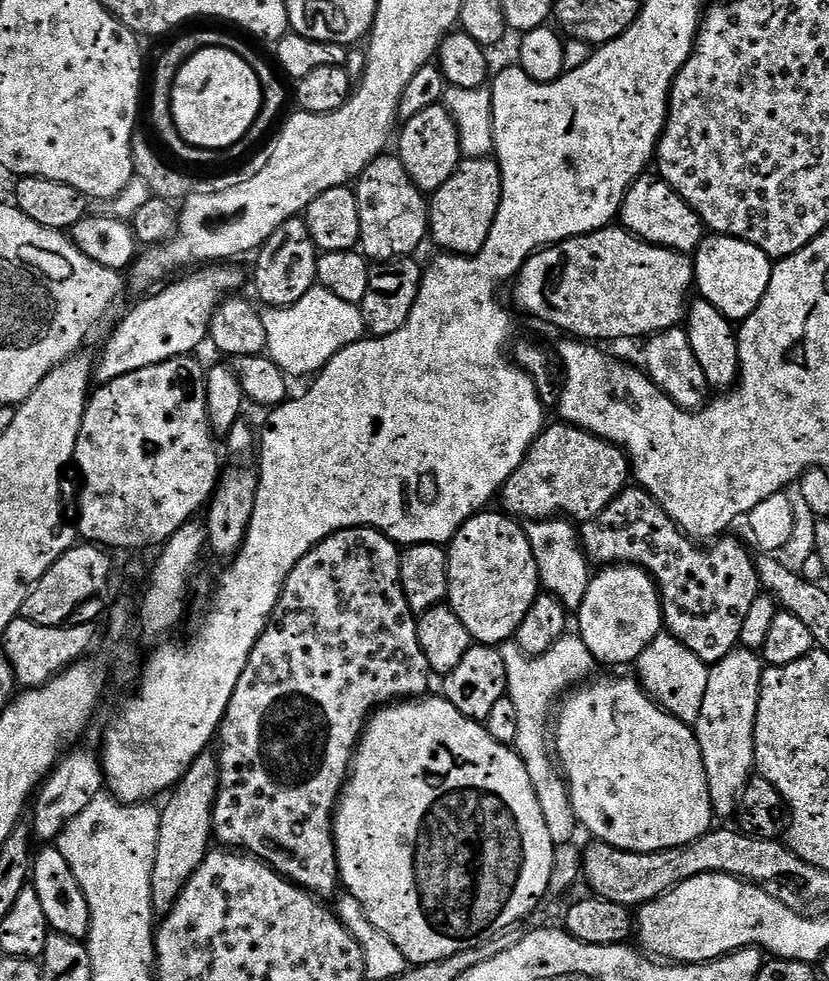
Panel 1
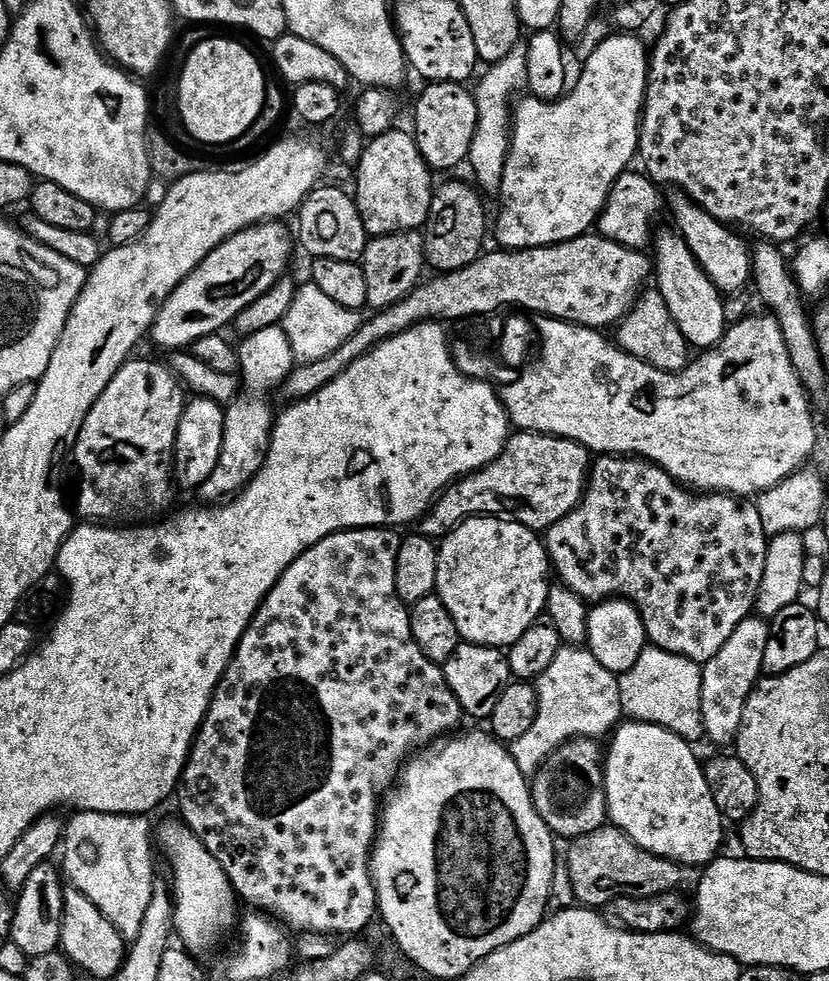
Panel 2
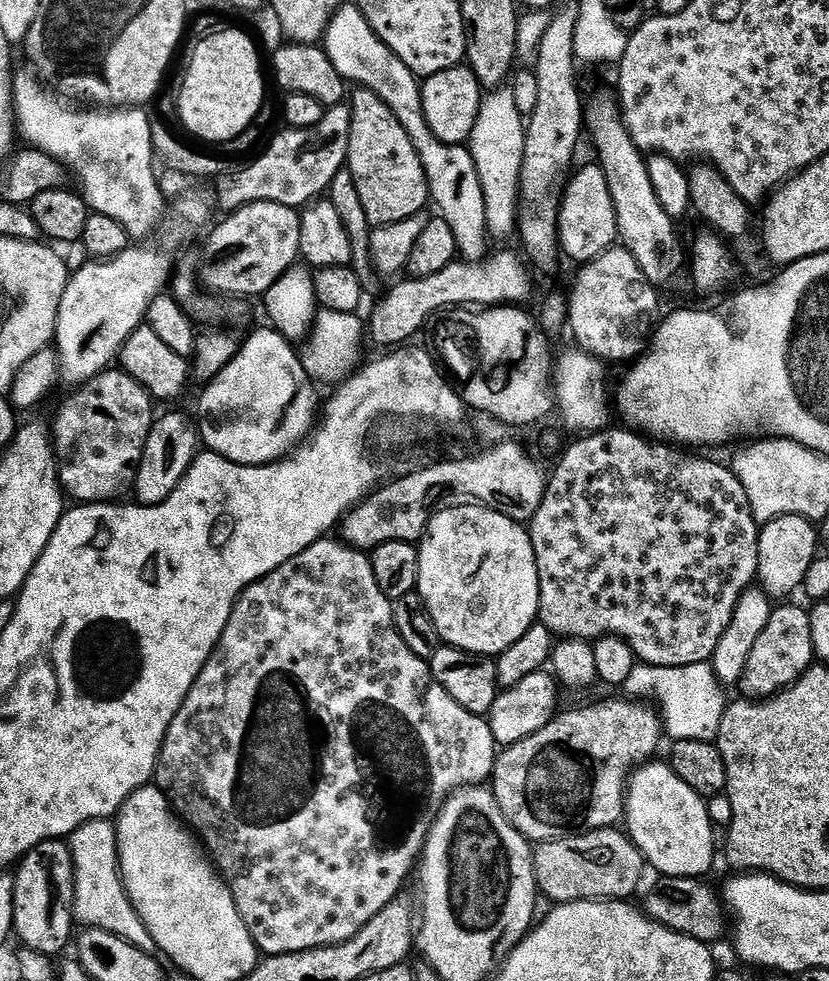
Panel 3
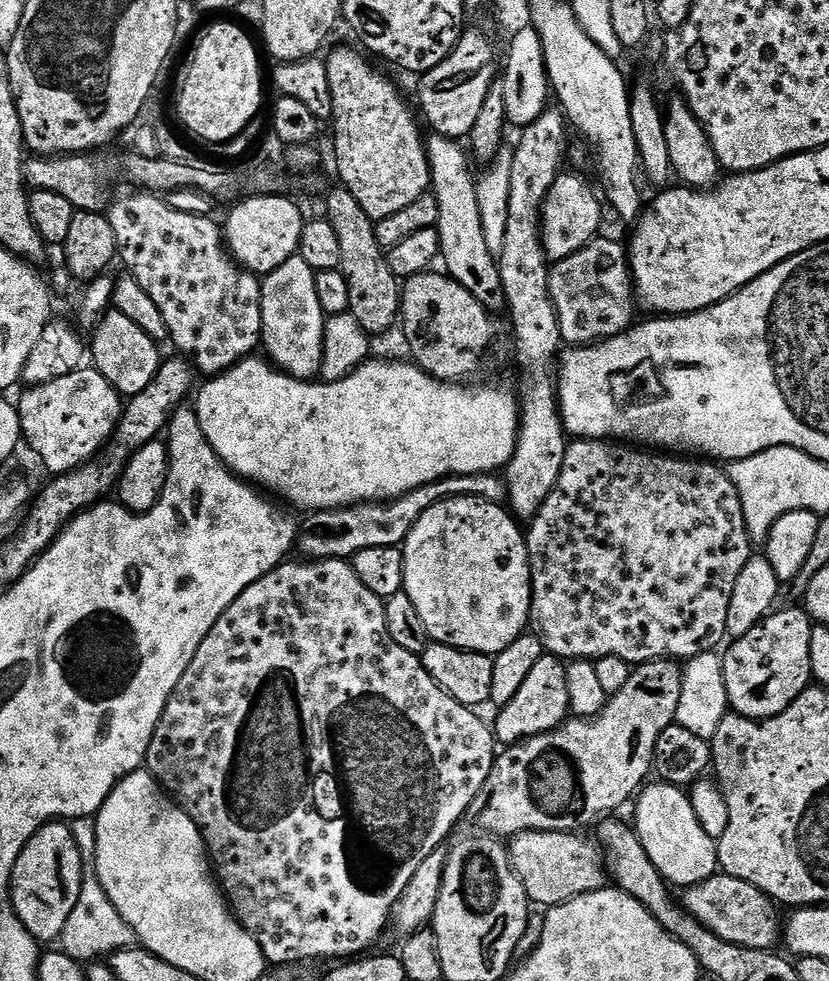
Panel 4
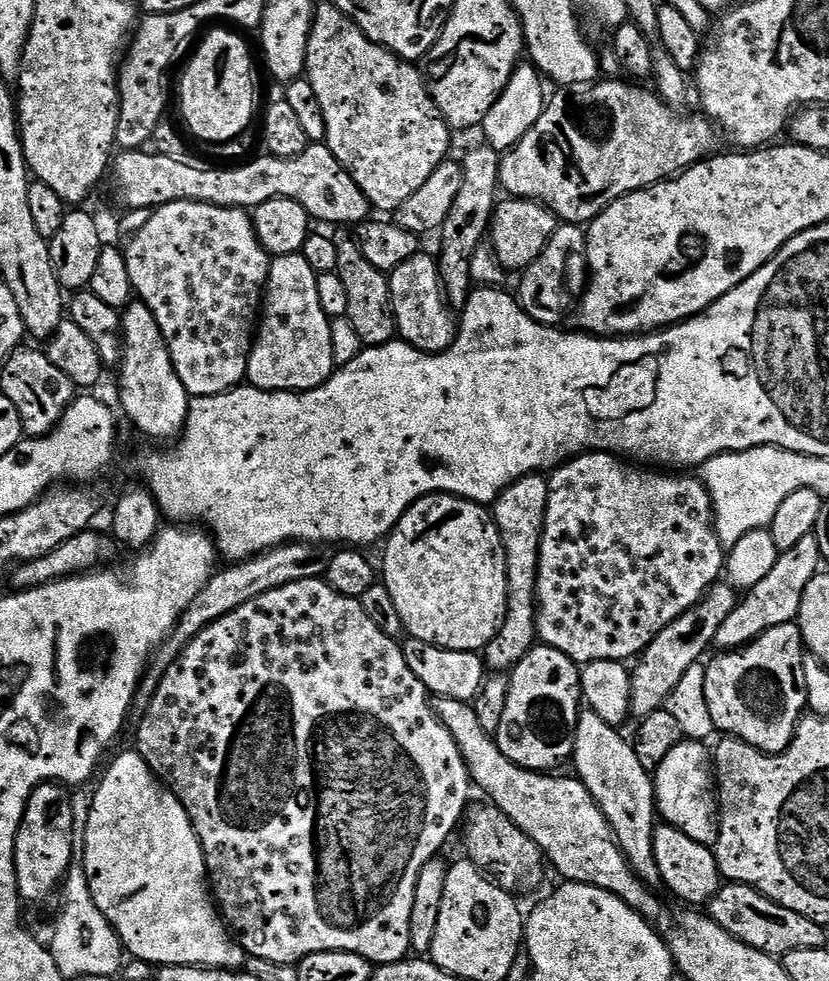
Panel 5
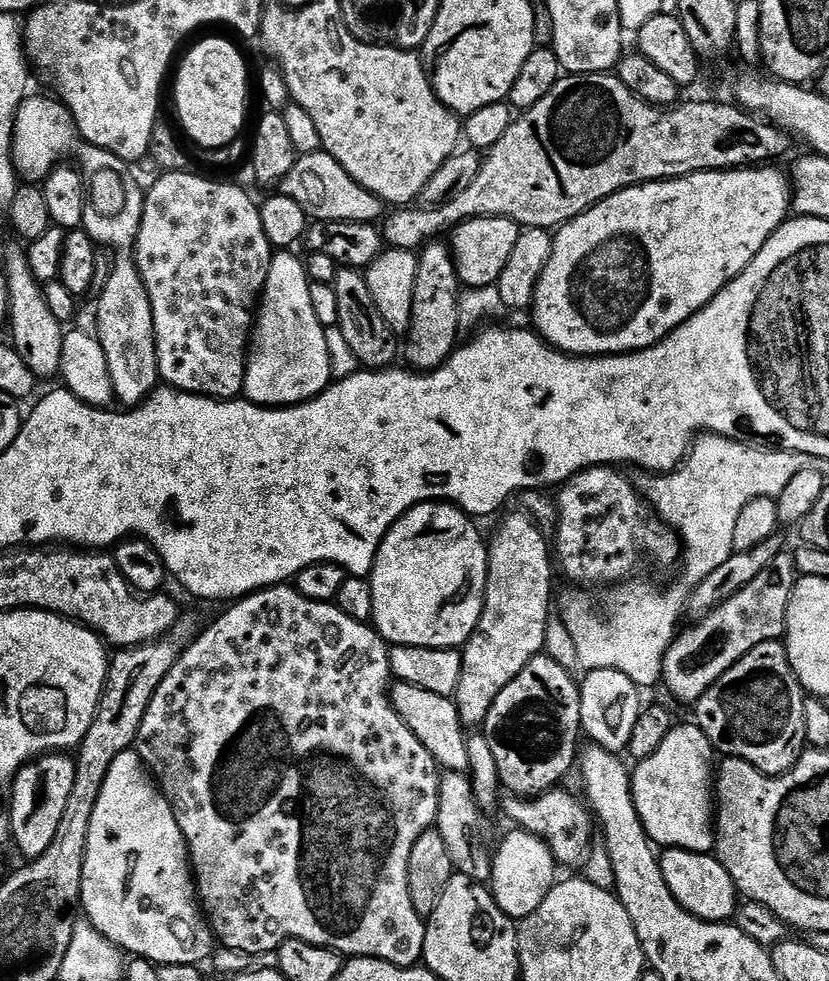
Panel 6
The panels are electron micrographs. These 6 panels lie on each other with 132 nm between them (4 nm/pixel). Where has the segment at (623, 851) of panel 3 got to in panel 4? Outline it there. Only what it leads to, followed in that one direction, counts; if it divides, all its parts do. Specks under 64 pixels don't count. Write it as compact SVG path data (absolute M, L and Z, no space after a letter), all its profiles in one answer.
M529 830L529 832L519 832L518 835L511 837L511 839L507 841L506 847L508 850L508 857L512 863L512 868L518 874L518 878L526 890L528 899L533 905L544 904L543 907L545 909L549 909L552 908L555 904L565 904L574 898L578 898L582 894L586 894L587 892L596 892L599 888L605 887L606 880L604 880L604 872L606 876L606 857L599 843L597 843L595 839L589 838L589 840L587 840L587 838L584 836L587 835L577 834L574 832L543 832L542 830Z

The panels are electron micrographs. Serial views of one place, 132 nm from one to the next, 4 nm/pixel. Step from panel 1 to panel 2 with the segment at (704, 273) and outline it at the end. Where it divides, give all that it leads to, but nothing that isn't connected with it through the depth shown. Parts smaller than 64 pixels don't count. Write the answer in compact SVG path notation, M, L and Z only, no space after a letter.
M681 192L671 193L670 210L676 225L677 233L686 241L688 249L711 281L721 293L736 292L742 289L746 282L751 281L751 253L749 247L734 234L727 225L715 220L712 215L695 204Z

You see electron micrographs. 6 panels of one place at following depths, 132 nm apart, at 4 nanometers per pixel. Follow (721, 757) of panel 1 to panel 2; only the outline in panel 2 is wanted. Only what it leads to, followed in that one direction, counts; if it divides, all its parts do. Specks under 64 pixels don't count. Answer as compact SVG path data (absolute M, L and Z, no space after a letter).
M749 618L742 621L734 634L730 634L726 646L722 646L714 659L703 665L700 714L704 731L709 737L735 737L742 722L744 702L762 676L768 630L769 625L763 619Z

